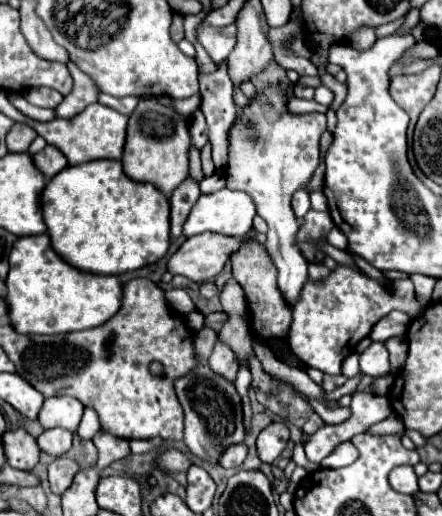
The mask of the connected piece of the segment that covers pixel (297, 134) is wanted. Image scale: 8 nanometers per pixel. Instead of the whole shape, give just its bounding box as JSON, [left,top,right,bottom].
[226,86,326,304]

